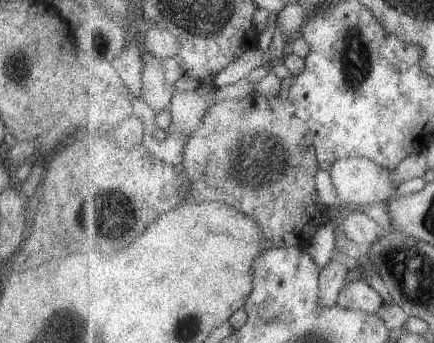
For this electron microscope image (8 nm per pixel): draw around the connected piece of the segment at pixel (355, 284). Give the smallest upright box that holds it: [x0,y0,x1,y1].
[337,279,383,314]

